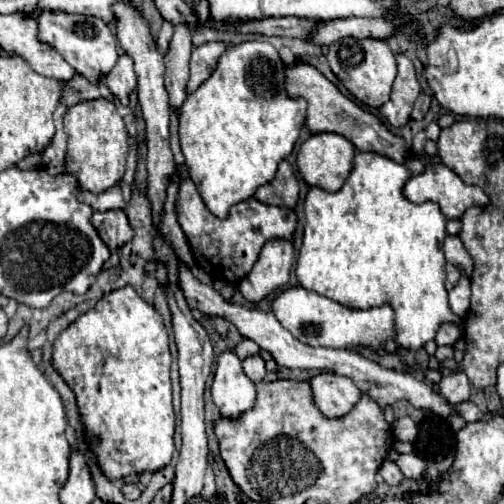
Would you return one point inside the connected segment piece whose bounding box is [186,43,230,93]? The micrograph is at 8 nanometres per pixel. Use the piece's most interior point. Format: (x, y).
(203, 60)

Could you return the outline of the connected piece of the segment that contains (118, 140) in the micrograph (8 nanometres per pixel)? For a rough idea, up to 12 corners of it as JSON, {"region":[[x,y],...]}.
{"region":[[114,101],[68,107],[66,171],[102,193],[126,171]]}

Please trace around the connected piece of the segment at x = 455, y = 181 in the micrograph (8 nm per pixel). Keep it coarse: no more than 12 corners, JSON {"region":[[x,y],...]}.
{"region":[[444,163],[406,183],[412,203],[436,201],[446,219],[490,205]]}

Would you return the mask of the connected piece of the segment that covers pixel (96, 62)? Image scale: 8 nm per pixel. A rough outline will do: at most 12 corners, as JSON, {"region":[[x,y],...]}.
{"region":[[36,13],[38,41],[92,83],[118,57],[116,37],[96,17]]}

